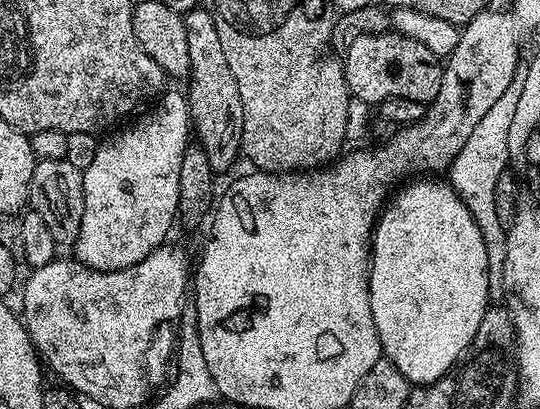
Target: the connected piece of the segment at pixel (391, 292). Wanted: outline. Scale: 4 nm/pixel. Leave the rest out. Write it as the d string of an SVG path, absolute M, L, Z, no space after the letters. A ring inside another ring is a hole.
M423 177L418 181L411 181L406 185L400 186L390 196L389 202L384 206L377 220L375 233L371 237L369 301L373 309L373 321L377 325L377 333L383 346L383 355L390 363L397 365L397 369L401 369L401 373L405 373L405 377L412 385L422 385L437 381L441 376L448 374L462 360L463 353L477 334L477 325L481 325L481 317L487 312L489 306L489 300L487 300L487 287L489 288L487 254L485 253L485 241L479 228L479 222L471 216L471 210L468 209L467 203L455 192L450 182L434 183L431 179L434 178Z

